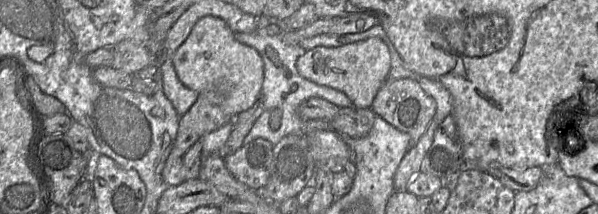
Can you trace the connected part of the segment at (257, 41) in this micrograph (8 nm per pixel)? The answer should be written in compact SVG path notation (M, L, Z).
M256 27L253 33L234 33L237 41L255 49L263 61L263 84L260 94L263 111L245 136L243 144L247 144L256 138L263 138L274 146L283 137L290 134L308 135L317 130L331 129L329 122L323 120L303 121L299 117L297 113L299 105L311 97L323 98L340 108L354 107L351 100L343 92L315 84L298 74L296 61L306 51L297 44L284 42L282 38L284 33L285 31L271 37L267 35L265 28L260 29L259 27Z

